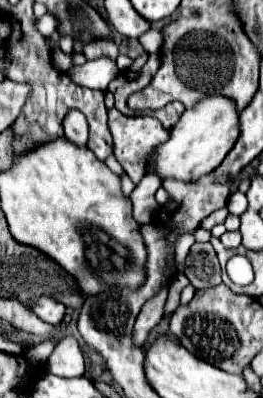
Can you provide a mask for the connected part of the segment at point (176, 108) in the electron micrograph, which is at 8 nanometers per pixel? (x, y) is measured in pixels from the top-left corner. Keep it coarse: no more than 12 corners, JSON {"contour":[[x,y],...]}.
{"contour":[[171,103],[149,115],[171,129],[181,119],[185,107]]}

